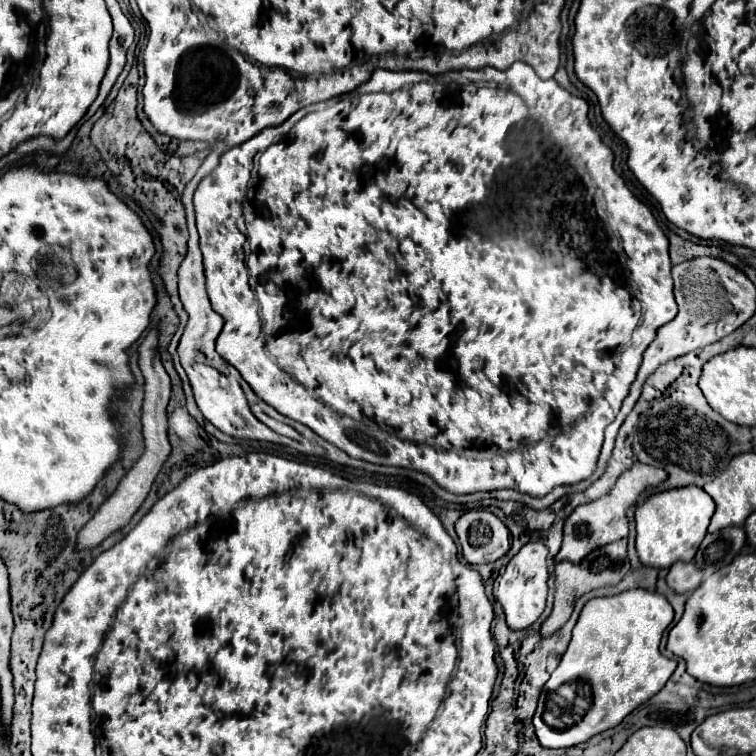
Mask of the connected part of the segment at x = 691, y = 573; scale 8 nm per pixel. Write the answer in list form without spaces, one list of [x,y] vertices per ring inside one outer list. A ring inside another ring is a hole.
[[[674,563],[670,567],[670,573],[666,575],[666,583],[670,589],[674,589],[676,593],[692,593],[700,583],[702,583],[704,575],[702,571],[696,567],[696,563]]]

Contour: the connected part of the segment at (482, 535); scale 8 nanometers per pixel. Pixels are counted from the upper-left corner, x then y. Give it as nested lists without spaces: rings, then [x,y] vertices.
[[[466,511],[456,523],[456,533],[468,563],[494,563],[510,551],[510,531],[490,511]]]

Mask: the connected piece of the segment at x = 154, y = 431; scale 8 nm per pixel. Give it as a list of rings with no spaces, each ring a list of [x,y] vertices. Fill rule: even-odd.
[[[150,331],[150,335],[144,339],[144,343],[140,345],[140,369],[144,373],[144,407],[142,407],[142,435],[144,435],[144,453],[138,459],[138,463],[122,477],[118,489],[98,507],[98,511],[94,513],[94,517],[80,529],[78,539],[76,539],[76,551],[84,551],[84,549],[92,549],[96,545],[100,545],[108,535],[112,535],[114,531],[122,529],[124,525],[128,525],[128,521],[132,519],[132,515],[138,511],[138,507],[144,503],[152,481],[156,479],[162,463],[168,459],[170,455],[170,443],[166,437],[166,429],[168,429],[168,419],[166,419],[166,405],[170,399],[170,377],[164,371],[160,357],[156,353],[156,343],[158,343],[158,333]]]

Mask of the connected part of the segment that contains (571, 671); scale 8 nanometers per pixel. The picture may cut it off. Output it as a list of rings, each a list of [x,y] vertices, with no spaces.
[[[632,589],[612,597],[590,599],[580,613],[572,641],[566,653],[562,655],[560,665],[556,667],[556,671],[550,675],[542,689],[538,709],[534,715],[534,727],[540,745],[574,747],[578,743],[586,743],[590,737],[616,727],[638,705],[654,697],[676,669],[676,661],[666,659],[658,649],[662,633],[672,623],[672,619],[674,611],[666,597],[644,589]]]

